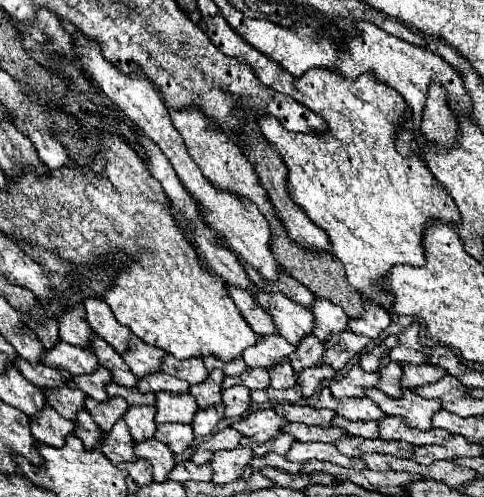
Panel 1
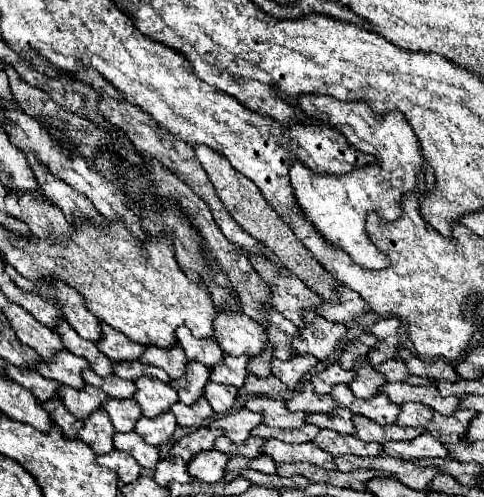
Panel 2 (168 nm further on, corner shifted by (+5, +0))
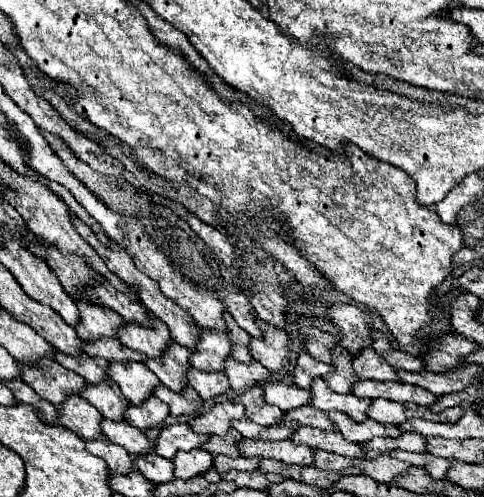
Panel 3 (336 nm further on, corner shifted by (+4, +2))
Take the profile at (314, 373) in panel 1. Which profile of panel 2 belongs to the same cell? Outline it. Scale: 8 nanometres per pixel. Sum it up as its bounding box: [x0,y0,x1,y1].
[271,354,317,390]

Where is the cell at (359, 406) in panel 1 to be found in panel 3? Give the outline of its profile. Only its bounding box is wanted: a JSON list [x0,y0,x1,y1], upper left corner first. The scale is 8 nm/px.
[264,380,310,412]

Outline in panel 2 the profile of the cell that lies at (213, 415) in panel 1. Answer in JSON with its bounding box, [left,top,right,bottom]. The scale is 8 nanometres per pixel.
[171,396,213,428]

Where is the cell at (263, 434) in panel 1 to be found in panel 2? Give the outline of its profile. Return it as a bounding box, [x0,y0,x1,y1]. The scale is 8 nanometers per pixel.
[209,408,261,444]

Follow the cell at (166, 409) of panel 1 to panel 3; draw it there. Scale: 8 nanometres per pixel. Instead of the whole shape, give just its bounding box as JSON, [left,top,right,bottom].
[108,362,158,404]

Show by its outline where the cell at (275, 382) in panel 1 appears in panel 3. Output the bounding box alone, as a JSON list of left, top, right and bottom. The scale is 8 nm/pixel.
[224,312,254,364]

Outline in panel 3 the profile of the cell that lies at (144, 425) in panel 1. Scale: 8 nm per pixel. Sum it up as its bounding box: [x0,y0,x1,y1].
[80,380,130,422]

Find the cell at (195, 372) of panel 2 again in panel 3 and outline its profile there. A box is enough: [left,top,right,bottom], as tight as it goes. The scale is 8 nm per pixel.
[146,342,192,392]

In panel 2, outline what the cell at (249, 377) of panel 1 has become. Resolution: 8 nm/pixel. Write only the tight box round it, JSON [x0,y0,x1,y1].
[209,354,249,386]

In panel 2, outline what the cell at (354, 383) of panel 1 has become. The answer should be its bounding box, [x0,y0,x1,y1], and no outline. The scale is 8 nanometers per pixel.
[311,364,353,394]

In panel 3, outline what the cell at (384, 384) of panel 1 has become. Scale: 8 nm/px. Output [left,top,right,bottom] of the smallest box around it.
[324,348,360,394]

